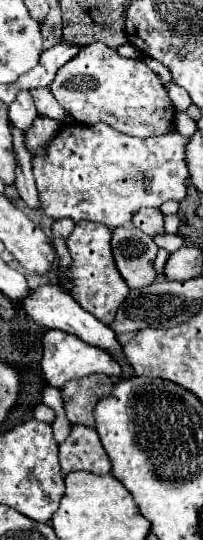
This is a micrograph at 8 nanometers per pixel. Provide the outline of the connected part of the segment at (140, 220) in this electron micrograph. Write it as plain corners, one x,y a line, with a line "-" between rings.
141,209
133,217
133,225
137,229
141,229
149,237
165,233
165,229
163,229
163,213
159,209

